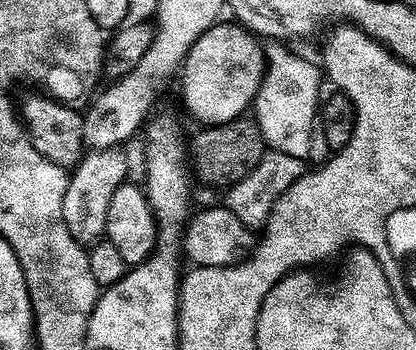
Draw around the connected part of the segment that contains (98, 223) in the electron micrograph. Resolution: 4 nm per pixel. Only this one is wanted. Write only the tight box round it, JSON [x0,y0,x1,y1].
[61,147,127,243]

